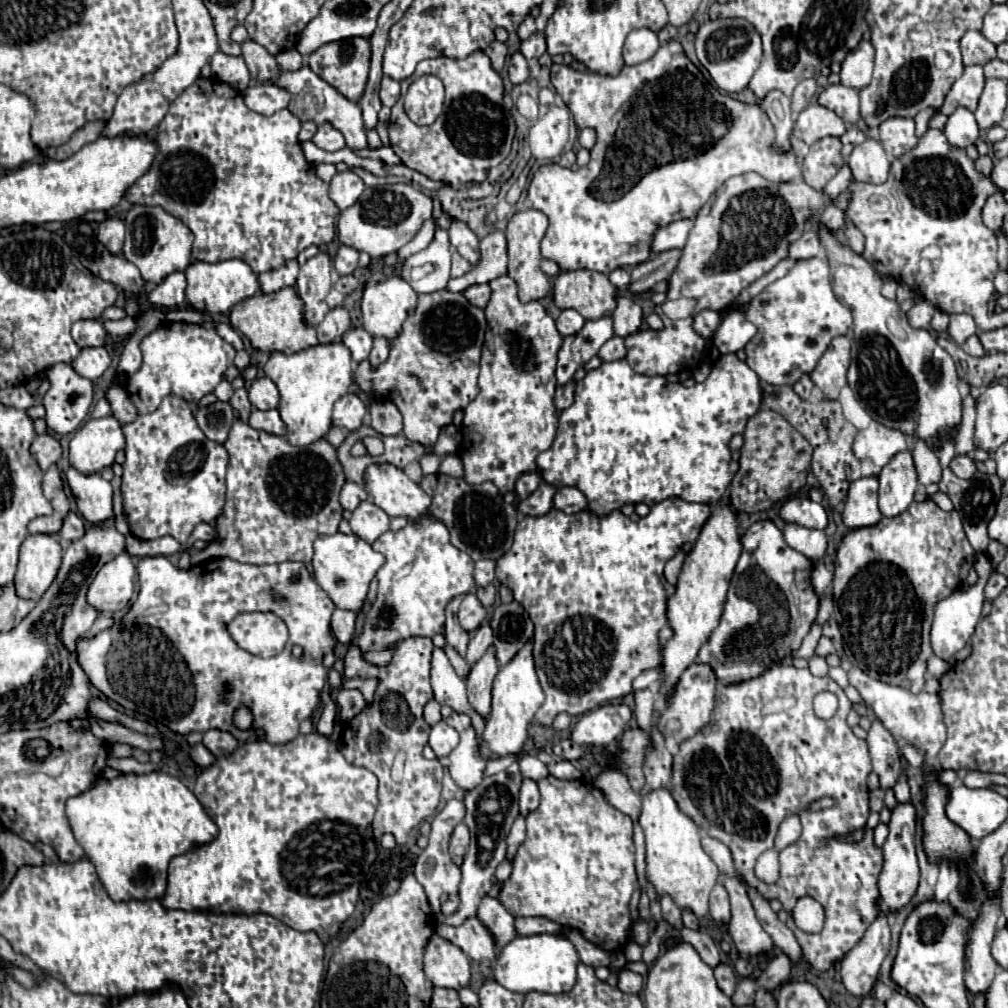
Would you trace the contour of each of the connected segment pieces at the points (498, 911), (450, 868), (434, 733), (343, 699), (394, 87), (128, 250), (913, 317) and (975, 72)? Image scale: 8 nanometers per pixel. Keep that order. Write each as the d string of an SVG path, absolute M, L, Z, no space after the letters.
M485 896L477 910L477 918L479 922L483 922L483 926L487 926L487 930L491 930L491 936L495 938L495 944L499 948L503 948L517 936L515 918L501 906L497 898Z
M451 798L445 808L433 818L431 822L431 834L429 834L429 844L427 848L419 854L417 862L415 862L415 878L419 880L419 884L425 888L425 894L429 898L431 908L439 908L439 896L445 892L457 892L459 882L461 882L461 870L459 866L453 864L451 856L449 856L449 838L453 828L463 822L465 818L465 804L459 798Z
M443 720L431 728L429 746L433 748L433 752L435 752L439 758L447 756L457 744L459 744L459 734L457 734L457 730L453 730L453 728L451 728L449 724L445 724Z
M339 690L337 694L337 706L339 706L339 720L349 722L355 714L359 714L365 708L365 698L359 690Z
M383 76L381 80L381 102L383 106L393 106L399 98L399 82L389 78L389 76Z
M133 206L125 216L125 228L127 228L127 236L125 236L123 256L139 268L141 276L147 282L159 284L171 272L185 270L193 262L193 258L191 258L191 244L193 244L191 230L181 220L167 214L163 208Z
M917 300L913 304L913 308L907 312L907 318L909 318L909 324L913 328L929 328L929 322L931 322L933 314L935 314L935 308L929 302Z
M965 66L963 76L951 86L949 94L945 96L941 112L951 116L955 112L955 108L959 108L959 106L965 106L971 112L975 112L983 84L985 84L983 68L981 66Z

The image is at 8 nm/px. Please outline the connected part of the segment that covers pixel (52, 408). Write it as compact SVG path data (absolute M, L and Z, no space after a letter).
M55 364L47 370L47 380L51 384L49 392L43 398L43 406L45 406L45 422L47 428L57 432L57 434L69 434L75 432L79 428L79 424L85 420L85 416L89 414L89 406L93 402L93 382L89 378L79 376L73 366L69 364Z

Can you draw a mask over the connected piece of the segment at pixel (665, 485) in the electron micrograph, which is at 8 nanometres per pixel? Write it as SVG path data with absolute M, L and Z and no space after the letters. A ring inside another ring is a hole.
M723 354L715 362L715 366L713 366L711 374L707 376L707 380L701 382L701 384L695 384L693 388L687 388L683 384L667 382L663 376L645 376L645 374L639 374L639 372L635 372L629 366L629 362L625 358L623 360L615 360L615 362L603 362L597 370L587 372L583 380L575 382L575 402L567 410L561 412L557 436L555 436L551 448L545 450L545 452L541 452L537 456L537 474L545 482L551 482L551 486L555 486L555 488L573 486L573 488L581 490L585 494L587 502L589 502L589 512L593 512L597 516L607 516L613 510L623 508L625 504L641 504L643 502L647 506L653 506L653 504L657 504L661 500L665 500L665 498L683 498L687 502L701 502L701 504L707 504L707 506L717 506L721 502L723 494L727 492L727 486L731 484L731 478L735 476L735 470L739 470L739 464L731 458L729 440L735 434L743 434L747 420L753 414L757 414L759 408L761 408L761 380L735 354Z

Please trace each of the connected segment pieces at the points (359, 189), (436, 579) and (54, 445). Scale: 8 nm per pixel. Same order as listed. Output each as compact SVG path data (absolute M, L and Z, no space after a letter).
M353 170L335 174L329 184L329 196L339 206L339 210L353 206L359 200L359 196L363 194L363 190L365 190L365 184Z
M423 518L409 522L397 532L385 532L373 548L387 560L379 568L377 588L369 592L363 610L357 614L355 640L365 658L373 664L387 664L391 648L411 636L435 636L445 624L445 606L457 594L467 594L473 582L473 560L449 542L449 532L439 520Z
M39 434L31 444L31 456L37 460L45 472L51 464L57 464L61 458L61 444L51 434Z

